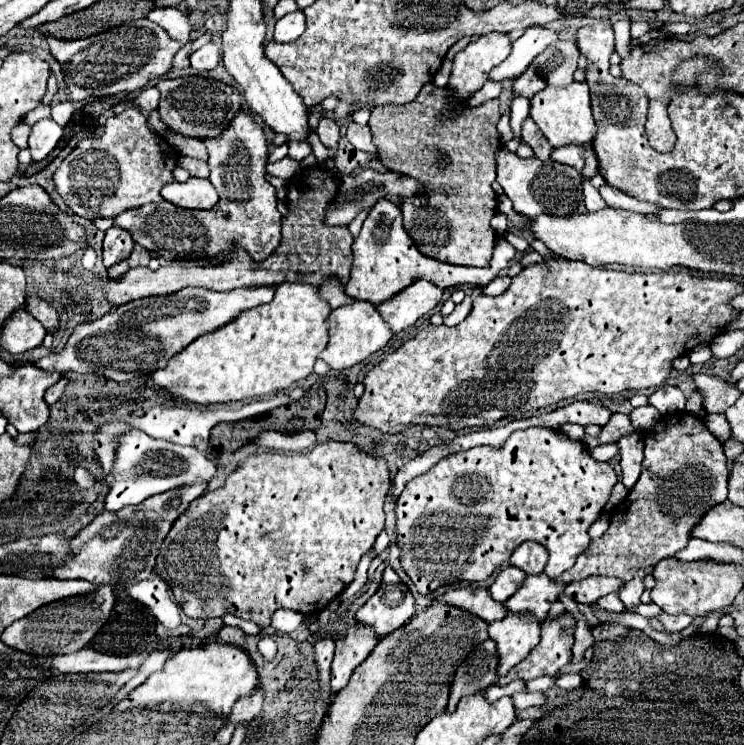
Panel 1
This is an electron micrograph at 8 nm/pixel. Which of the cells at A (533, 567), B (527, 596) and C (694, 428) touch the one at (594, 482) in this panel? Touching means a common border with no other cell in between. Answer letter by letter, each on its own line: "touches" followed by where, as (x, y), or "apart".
A: touches (538, 543)
B: touches (548, 575)
C: touches (576, 560)

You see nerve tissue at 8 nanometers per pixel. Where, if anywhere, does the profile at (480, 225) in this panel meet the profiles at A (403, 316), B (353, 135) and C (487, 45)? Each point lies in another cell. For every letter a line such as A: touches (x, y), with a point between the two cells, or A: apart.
A: apart
B: touches (374, 142)
C: touches (454, 98)

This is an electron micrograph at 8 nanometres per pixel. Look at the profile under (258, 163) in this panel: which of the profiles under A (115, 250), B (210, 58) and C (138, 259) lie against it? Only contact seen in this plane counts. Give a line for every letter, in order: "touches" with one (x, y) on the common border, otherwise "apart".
A: touches (126, 231)
B: apart
C: touches (142, 246)

